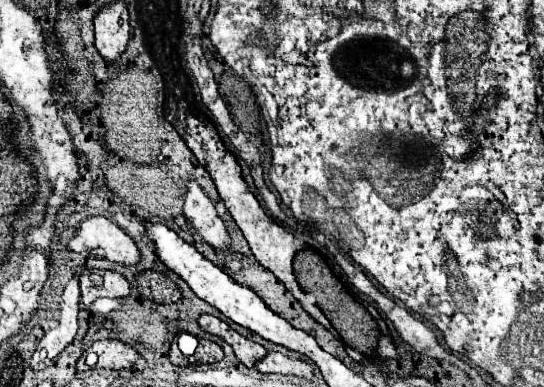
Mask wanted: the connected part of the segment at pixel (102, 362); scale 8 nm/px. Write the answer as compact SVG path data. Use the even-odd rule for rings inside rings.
M105 339L105 341L97 341L93 343L87 351L93 351L97 353L97 363L95 363L95 369L131 369L137 361L137 351L121 341L111 341L111 339Z

